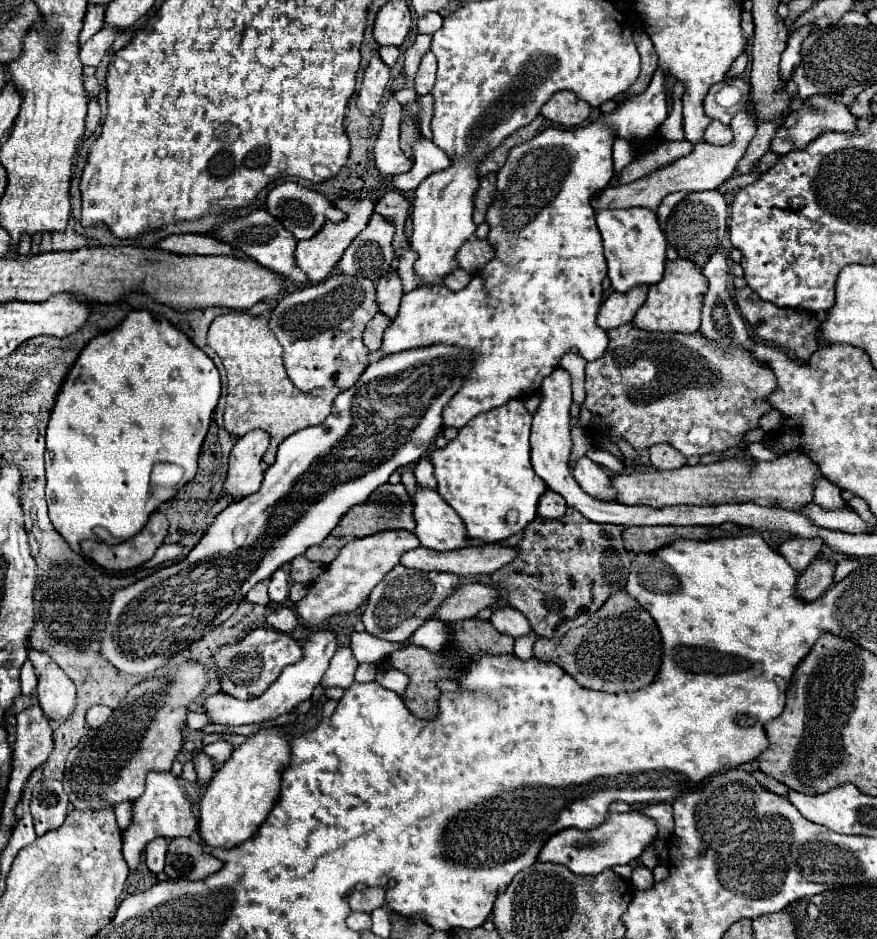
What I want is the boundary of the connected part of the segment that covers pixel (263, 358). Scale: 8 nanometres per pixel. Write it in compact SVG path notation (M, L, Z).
M228 312L222 316L216 316L208 328L208 344L216 350L216 354L222 358L222 364L226 368L228 374L228 396L226 396L226 412L224 412L224 428L232 434L232 436L244 436L248 430L266 430L270 434L270 446L264 454L264 462L266 464L274 464L276 458L276 448L278 444L288 438L290 434L308 428L308 426L316 426L322 424L326 420L326 416L330 414L332 408L332 400L340 394L338 388L330 388L330 390L314 390L314 392L302 392L298 390L292 380L288 378L284 364L282 364L282 346L280 342L276 342L276 336L270 334L268 328L268 320L270 314L264 316L250 316L246 312Z

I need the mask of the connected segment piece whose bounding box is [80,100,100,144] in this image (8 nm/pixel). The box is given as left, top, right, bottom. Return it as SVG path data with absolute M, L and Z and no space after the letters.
M92 100L92 102L88 104L88 114L86 114L86 132L84 132L82 140L80 140L80 144L82 144L86 138L90 138L90 136L94 134L98 122L100 122L100 106L98 106L96 100Z

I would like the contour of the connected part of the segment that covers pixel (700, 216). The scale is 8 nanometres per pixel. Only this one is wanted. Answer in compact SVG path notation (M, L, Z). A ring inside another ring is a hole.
M718 190L692 192L680 204L676 204L676 208L666 220L664 234L668 244L676 248L680 258L694 262L696 268L702 268L710 260L710 254L714 254L724 240L726 218L728 218L728 206Z

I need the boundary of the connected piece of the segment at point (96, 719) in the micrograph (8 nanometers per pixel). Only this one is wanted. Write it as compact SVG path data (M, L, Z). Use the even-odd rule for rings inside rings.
M92 706L88 710L88 714L86 714L86 720L88 720L88 724L92 728L98 728L98 726L102 726L110 718L110 714L112 714L112 710L108 706Z

